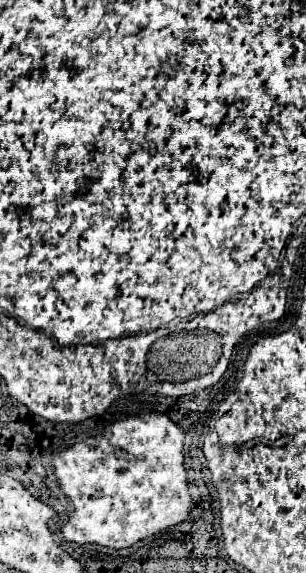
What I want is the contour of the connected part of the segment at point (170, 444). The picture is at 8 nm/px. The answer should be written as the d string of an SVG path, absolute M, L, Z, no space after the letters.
M141 410L135 416L119 418L115 424L106 427L102 436L91 436L61 450L53 458L53 470L63 496L73 502L73 514L67 517L69 520L66 519L65 524L57 526L65 540L121 550L185 522L191 512L191 494L185 472L183 440L185 432L167 414Z

